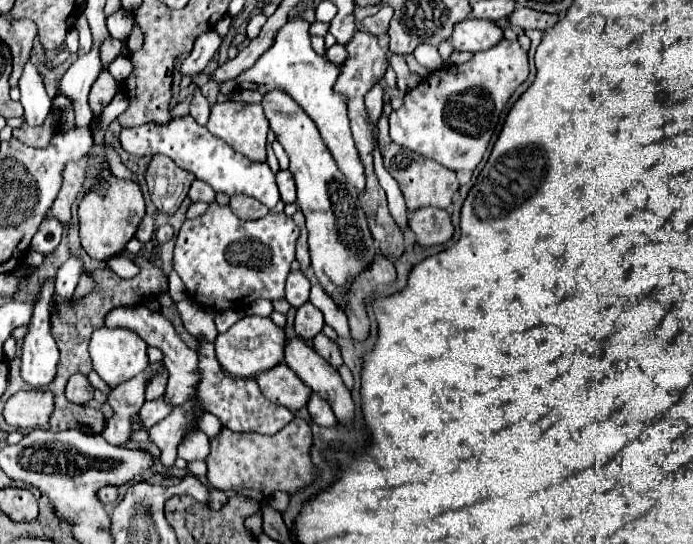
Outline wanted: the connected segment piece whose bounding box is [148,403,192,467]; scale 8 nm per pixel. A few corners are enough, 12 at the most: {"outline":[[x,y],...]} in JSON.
{"outline":[[190,403],[178,405],[148,431],[162,451],[160,461],[174,465],[176,447],[192,415]]}

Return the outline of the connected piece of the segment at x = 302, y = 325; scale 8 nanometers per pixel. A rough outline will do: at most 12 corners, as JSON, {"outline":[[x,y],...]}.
{"outline":[[310,301],[298,307],[294,329],[310,341],[324,327],[324,315]]}

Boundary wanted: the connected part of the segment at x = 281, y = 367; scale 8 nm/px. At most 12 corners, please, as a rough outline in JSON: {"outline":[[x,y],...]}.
{"outline":[[284,363],[258,373],[264,397],[290,411],[310,389]]}

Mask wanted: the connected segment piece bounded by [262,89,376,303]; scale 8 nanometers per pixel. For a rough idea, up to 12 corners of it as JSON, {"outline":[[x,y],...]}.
{"outline":[[264,93],[290,159],[312,269],[340,303],[376,257],[358,191],[314,121]]}

